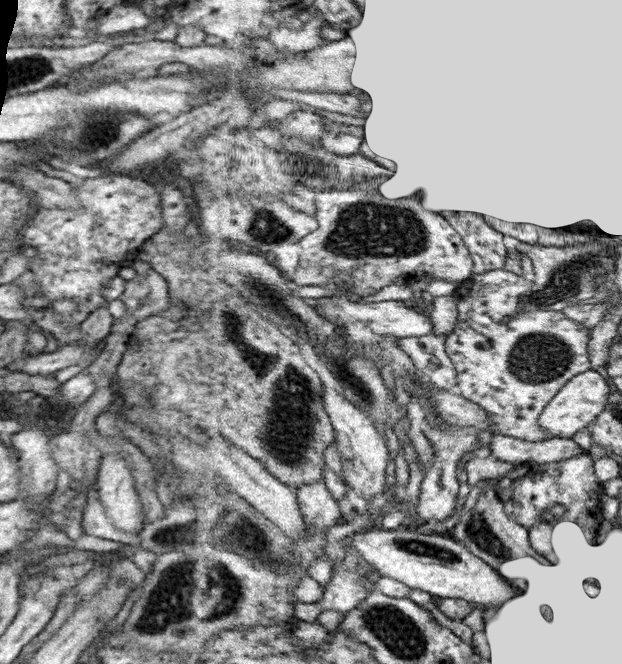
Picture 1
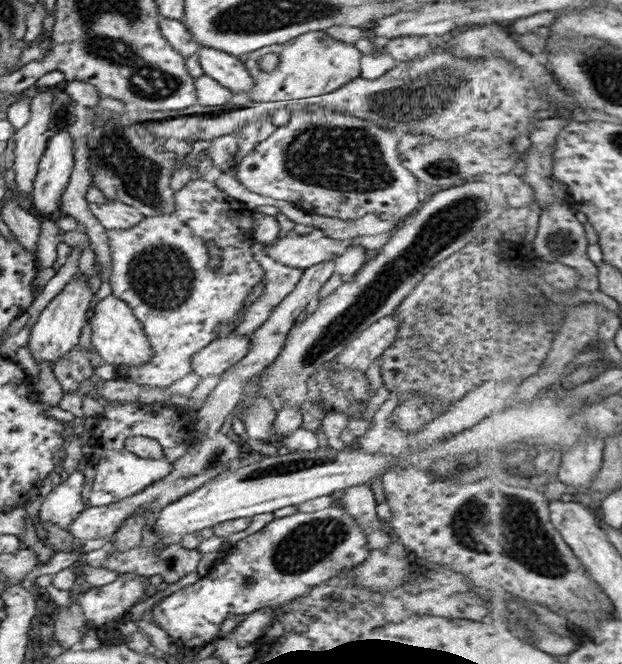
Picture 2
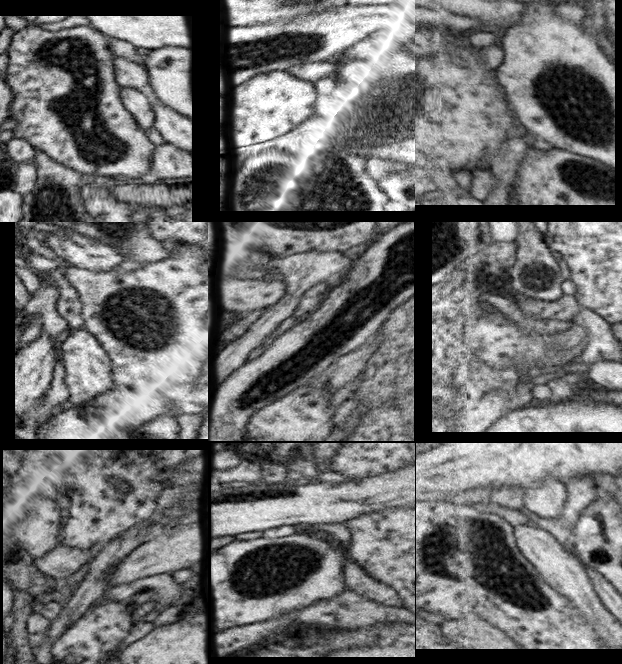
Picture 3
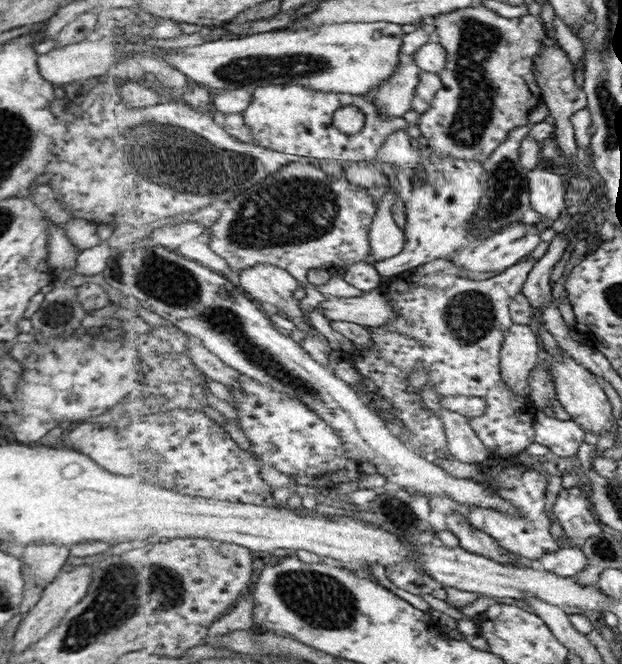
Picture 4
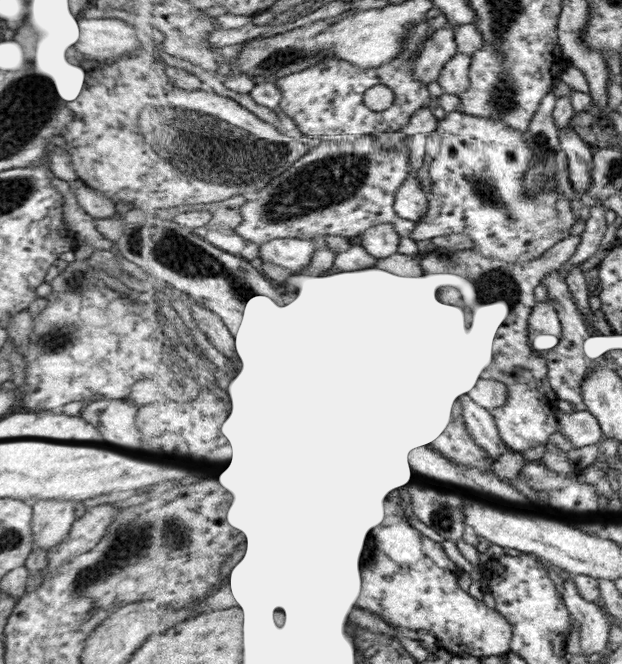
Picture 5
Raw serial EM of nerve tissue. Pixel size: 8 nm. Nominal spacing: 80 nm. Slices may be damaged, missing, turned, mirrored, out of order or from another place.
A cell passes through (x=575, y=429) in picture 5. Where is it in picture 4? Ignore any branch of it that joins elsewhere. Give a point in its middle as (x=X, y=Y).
(x=563, y=438)

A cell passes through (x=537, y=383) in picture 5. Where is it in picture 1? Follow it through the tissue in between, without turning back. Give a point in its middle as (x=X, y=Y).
(x=514, y=357)

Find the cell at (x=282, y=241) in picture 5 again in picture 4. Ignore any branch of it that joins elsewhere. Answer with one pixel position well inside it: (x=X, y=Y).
(x=271, y=286)

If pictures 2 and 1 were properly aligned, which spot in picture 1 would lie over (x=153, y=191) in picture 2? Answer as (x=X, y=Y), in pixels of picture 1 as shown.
(x=556, y=287)

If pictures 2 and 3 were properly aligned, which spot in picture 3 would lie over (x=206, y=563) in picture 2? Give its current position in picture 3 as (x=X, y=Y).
(x=192, y=598)

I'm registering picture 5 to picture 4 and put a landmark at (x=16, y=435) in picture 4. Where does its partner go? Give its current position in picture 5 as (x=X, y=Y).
(x=38, y=405)

